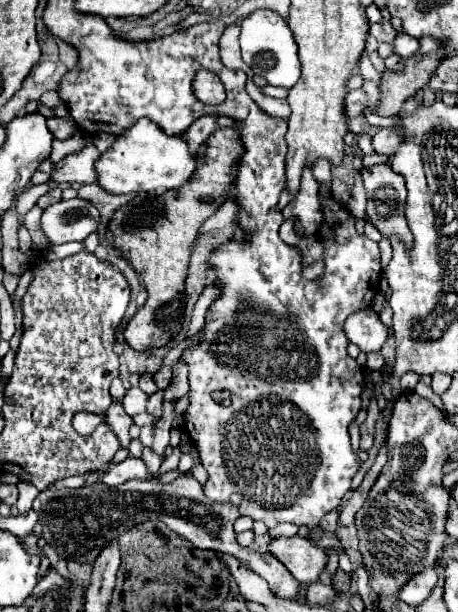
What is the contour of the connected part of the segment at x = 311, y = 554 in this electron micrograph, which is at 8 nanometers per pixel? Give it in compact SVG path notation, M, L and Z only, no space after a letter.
M277 536L269 542L269 552L285 568L289 568L301 584L317 582L327 562L327 554L317 548L311 540L301 536Z

